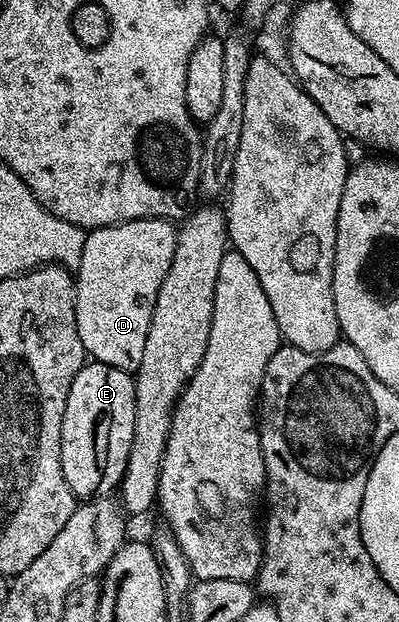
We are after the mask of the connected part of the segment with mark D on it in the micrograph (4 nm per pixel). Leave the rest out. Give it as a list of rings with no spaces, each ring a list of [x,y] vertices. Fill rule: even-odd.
[[[162,217],[130,220],[87,232],[76,270],[74,310],[77,334],[93,360],[125,373],[137,372],[156,295],[171,266],[176,241],[177,228]]]

